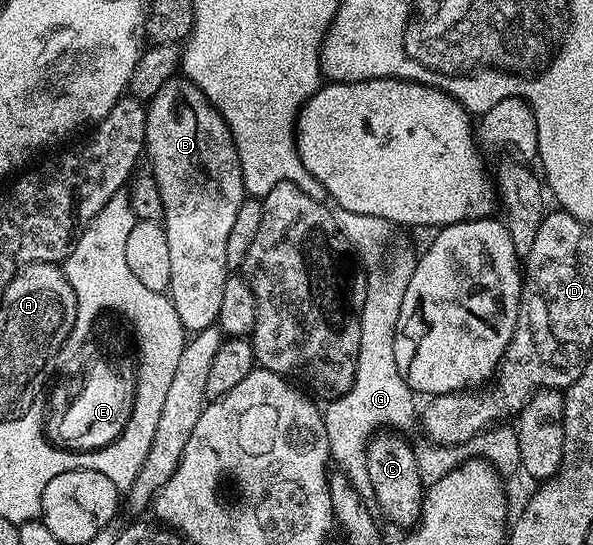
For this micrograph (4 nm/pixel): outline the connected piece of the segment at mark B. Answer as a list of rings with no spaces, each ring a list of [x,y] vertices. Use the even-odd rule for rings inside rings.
[[[171,79],[160,86],[146,105],[144,153],[147,158],[150,156],[149,172],[160,187],[160,199],[164,199],[161,224],[166,226],[168,259],[172,262],[168,296],[187,334],[193,335],[217,322],[220,302],[224,299],[224,283],[228,276],[224,243],[228,239],[228,231],[232,231],[232,223],[236,223],[236,211],[240,211],[244,200],[238,152],[226,120],[210,98],[191,81]]]

